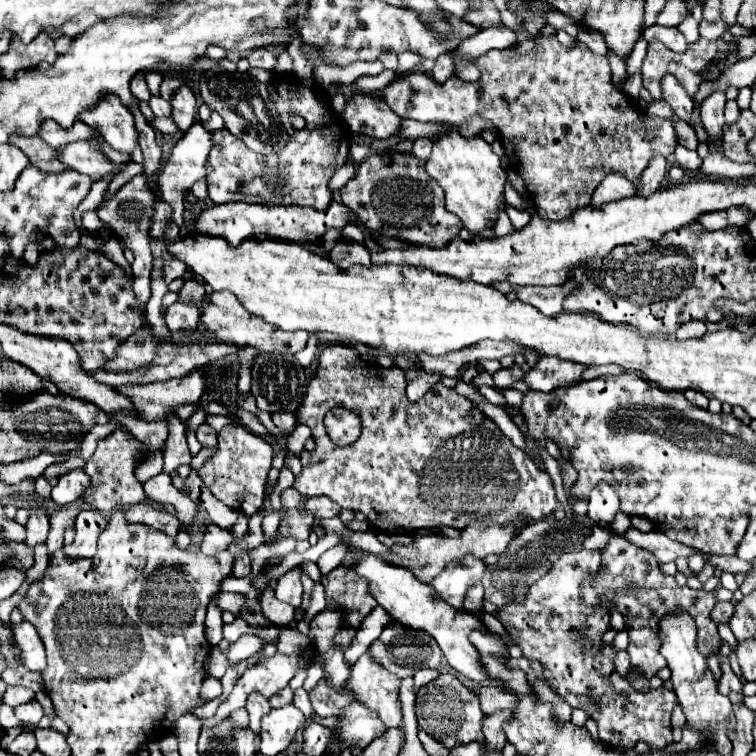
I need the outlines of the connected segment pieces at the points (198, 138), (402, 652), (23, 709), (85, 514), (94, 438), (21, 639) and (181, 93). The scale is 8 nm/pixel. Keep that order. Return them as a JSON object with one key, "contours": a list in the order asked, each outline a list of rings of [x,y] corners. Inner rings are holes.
{"contours":[[[[196,122],[176,144],[174,148],[170,150],[168,158],[162,162],[158,174],[156,174],[156,186],[158,186],[158,194],[162,194],[164,202],[172,208],[172,216],[170,216],[170,222],[178,225],[181,229],[181,237],[188,236],[188,228],[184,218],[184,194],[192,188],[192,184],[200,178],[206,176],[206,170],[204,170],[204,162],[212,150],[212,138],[214,138],[214,132],[206,130],[202,122]]],[[[386,628],[384,634],[370,644],[368,654],[398,678],[412,676],[418,668],[440,668],[442,664],[442,652],[428,634],[396,634],[392,628]]],[[[30,700],[26,704],[20,704],[14,708],[14,714],[20,722],[26,722],[26,724],[38,724],[40,718],[44,716],[44,708],[40,706],[40,702],[36,700]]],[[[82,510],[74,526],[74,542],[64,546],[68,558],[92,558],[96,554],[96,540],[106,528],[106,518],[98,510]]],[[[107,422],[103,425],[96,424],[92,427],[89,433],[83,438],[83,447],[81,449],[81,456],[85,460],[89,460],[98,444],[98,441],[106,436],[109,436],[114,430],[114,426],[111,422]]],[[[22,620],[18,624],[12,624],[10,630],[20,652],[22,664],[34,672],[42,672],[46,668],[46,654],[36,628],[28,620]]],[[[180,86],[178,90],[174,90],[174,96],[170,98],[170,106],[172,106],[172,120],[176,122],[180,132],[186,132],[194,120],[196,120],[196,96],[192,92],[190,86]]]]}

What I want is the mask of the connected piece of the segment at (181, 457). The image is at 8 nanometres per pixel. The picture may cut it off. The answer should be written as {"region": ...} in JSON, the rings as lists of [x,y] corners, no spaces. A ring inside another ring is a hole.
{"region":[[[170,418],[170,426],[168,426],[168,444],[164,450],[164,472],[172,472],[178,470],[178,466],[182,464],[190,464],[192,456],[186,444],[186,436],[184,436],[184,424],[176,418]]]}

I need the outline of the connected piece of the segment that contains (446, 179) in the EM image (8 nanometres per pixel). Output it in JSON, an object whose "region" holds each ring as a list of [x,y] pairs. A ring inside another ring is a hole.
{"region":[[[456,130],[440,136],[434,144],[432,156],[426,162],[426,172],[442,186],[446,192],[446,210],[456,214],[464,228],[472,234],[482,234],[484,230],[492,230],[494,224],[500,218],[500,212],[504,212],[504,186],[506,186],[506,170],[500,164],[500,158],[494,154],[492,146],[484,142],[480,136],[474,138],[462,138]]]}

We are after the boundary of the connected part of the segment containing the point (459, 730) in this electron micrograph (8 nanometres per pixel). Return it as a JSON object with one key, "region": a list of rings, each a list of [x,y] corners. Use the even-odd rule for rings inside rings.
{"region":[[[444,672],[436,680],[428,682],[426,686],[418,688],[416,692],[416,716],[418,726],[440,740],[446,748],[464,746],[470,742],[484,742],[482,736],[482,720],[484,712],[480,708],[480,698],[476,692],[466,688],[456,676]]]}

